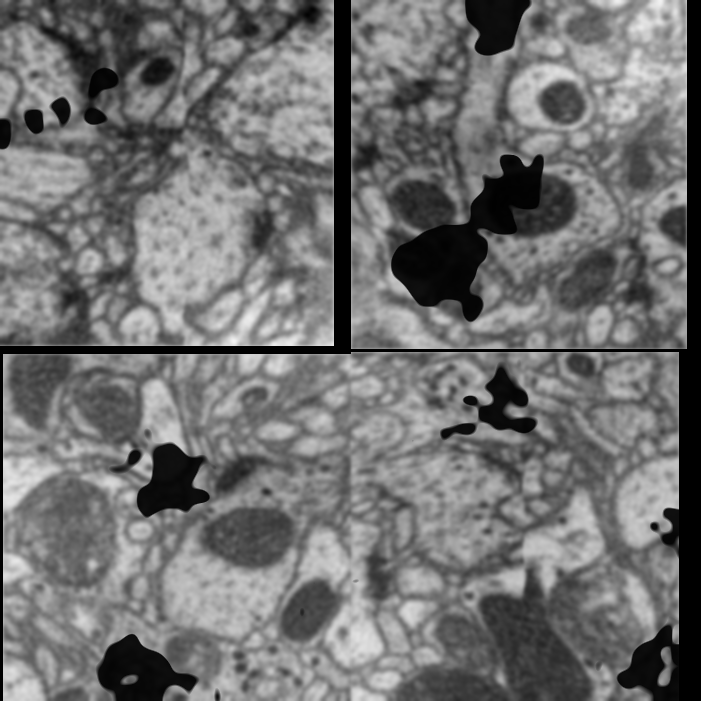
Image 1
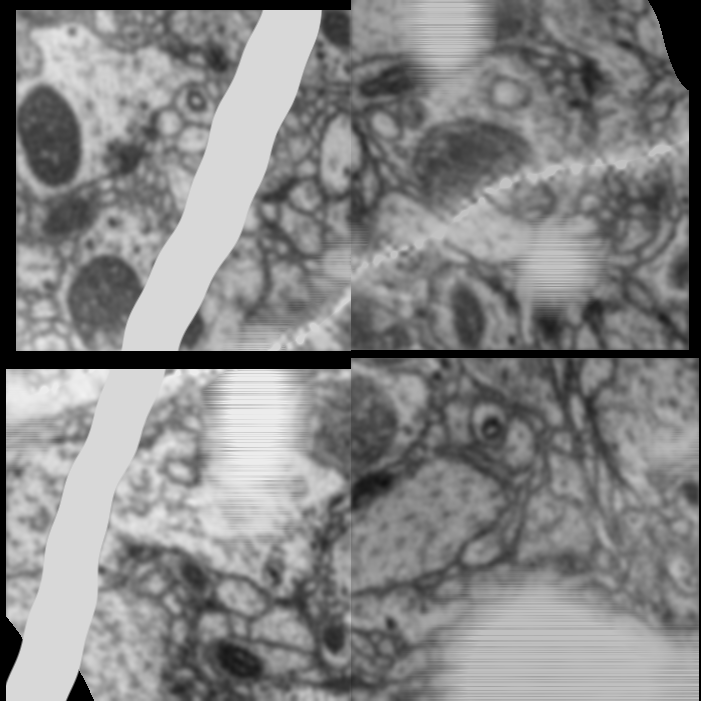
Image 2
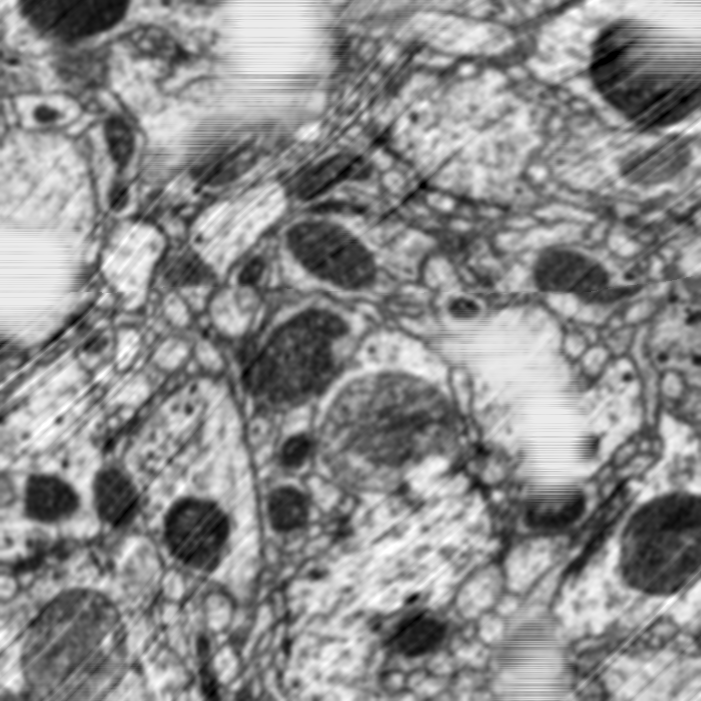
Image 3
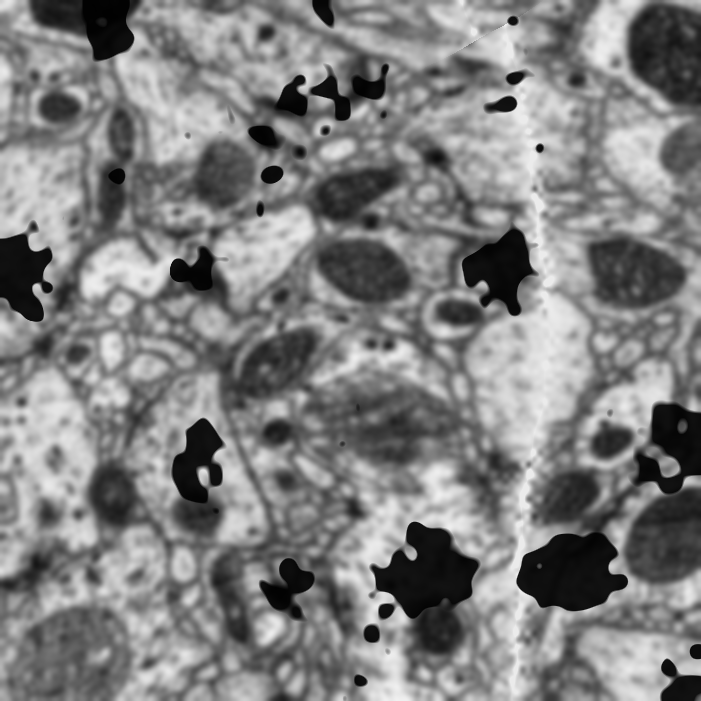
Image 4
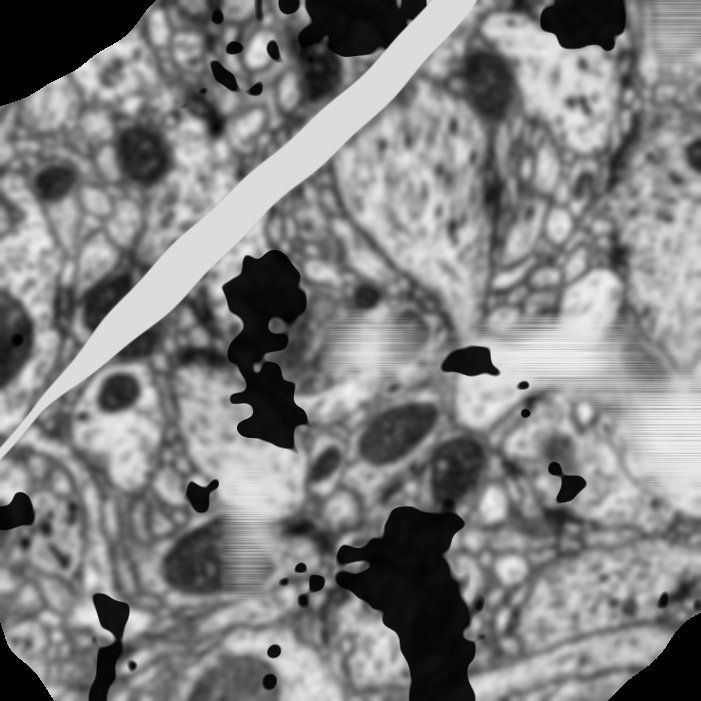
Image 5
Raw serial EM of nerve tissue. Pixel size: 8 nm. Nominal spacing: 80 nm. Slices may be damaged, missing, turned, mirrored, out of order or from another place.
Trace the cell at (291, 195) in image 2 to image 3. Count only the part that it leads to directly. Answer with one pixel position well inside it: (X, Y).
(176, 311)

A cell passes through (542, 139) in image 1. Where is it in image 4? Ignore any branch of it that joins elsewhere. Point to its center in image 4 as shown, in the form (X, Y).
(256, 576)

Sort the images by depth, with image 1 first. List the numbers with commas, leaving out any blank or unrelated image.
1, 2, 3, 4, 5

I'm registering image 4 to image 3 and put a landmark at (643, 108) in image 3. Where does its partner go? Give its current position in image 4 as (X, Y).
(678, 91)

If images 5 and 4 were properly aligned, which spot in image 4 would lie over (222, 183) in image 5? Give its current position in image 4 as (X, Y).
(366, 551)

